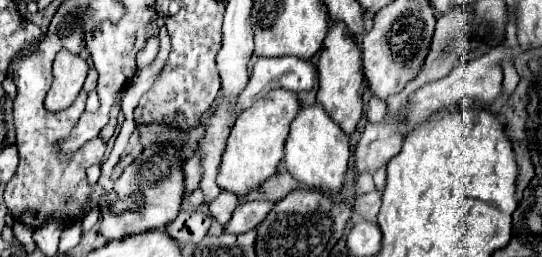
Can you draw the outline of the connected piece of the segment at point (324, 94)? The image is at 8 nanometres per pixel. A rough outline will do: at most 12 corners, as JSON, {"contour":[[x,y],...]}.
{"contour":[[330,24],[316,102],[350,136],[362,118],[362,56]]}

